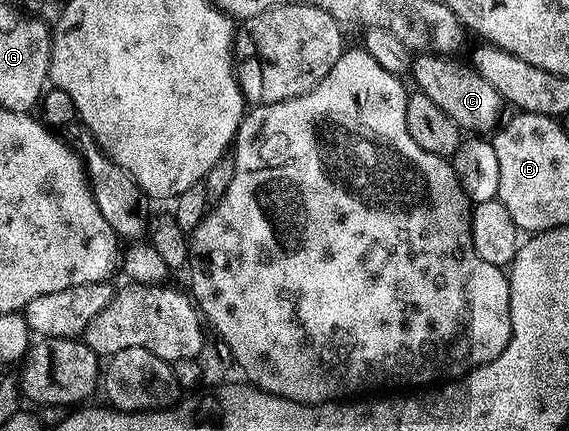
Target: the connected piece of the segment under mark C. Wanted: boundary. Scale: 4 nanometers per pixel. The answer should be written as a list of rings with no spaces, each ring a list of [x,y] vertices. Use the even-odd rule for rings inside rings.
[[[433,55],[415,56],[412,61],[412,78],[418,84],[415,86],[428,95],[428,99],[432,99],[432,103],[436,103],[436,107],[440,107],[440,111],[444,111],[444,115],[448,115],[448,119],[452,119],[459,130],[473,131],[478,135],[489,134],[489,129],[497,130],[500,125],[498,116],[504,108],[503,97],[475,68],[460,65],[457,61]]]

